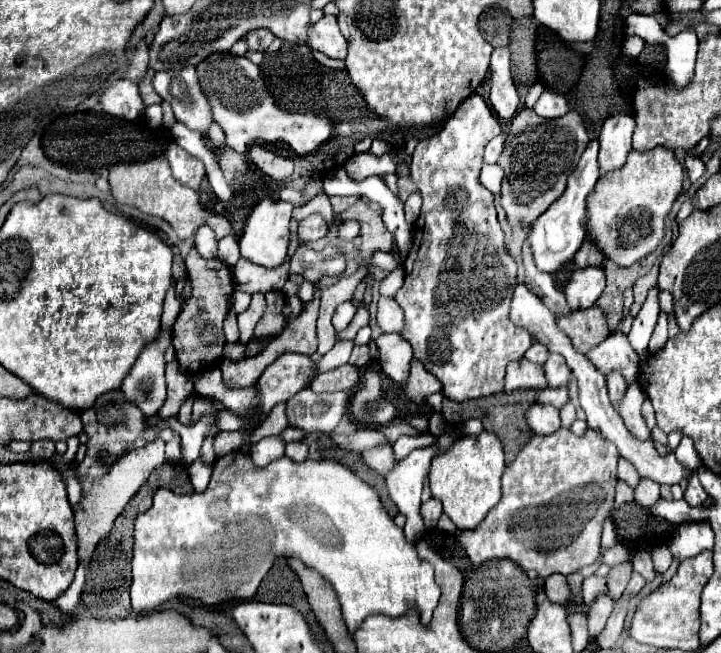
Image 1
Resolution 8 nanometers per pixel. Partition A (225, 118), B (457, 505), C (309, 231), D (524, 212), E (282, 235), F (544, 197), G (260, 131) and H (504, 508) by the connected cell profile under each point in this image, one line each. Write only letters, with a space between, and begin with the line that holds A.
A G
B
C
D F
E
H

